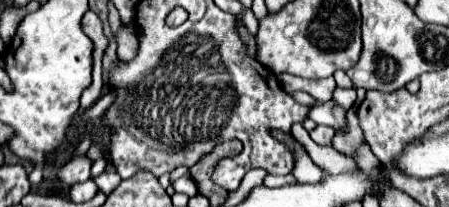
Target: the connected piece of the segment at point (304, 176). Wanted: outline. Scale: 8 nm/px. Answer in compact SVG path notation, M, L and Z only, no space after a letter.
M296 142L294 148L296 148L296 160L298 160L298 162L296 162L292 174L298 178L298 182L302 182L302 184L310 184L310 182L322 180L322 170L308 158L304 146L300 146L300 144Z

